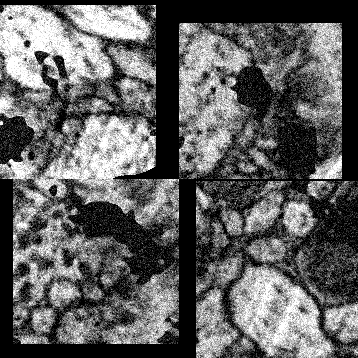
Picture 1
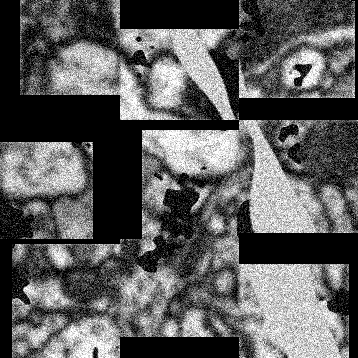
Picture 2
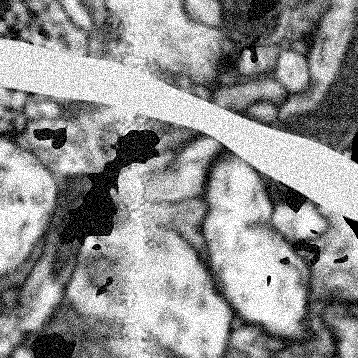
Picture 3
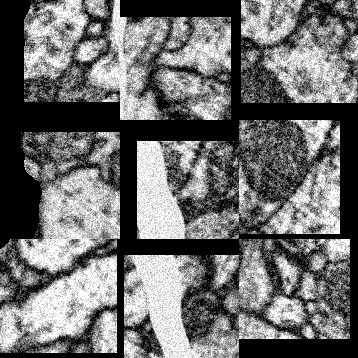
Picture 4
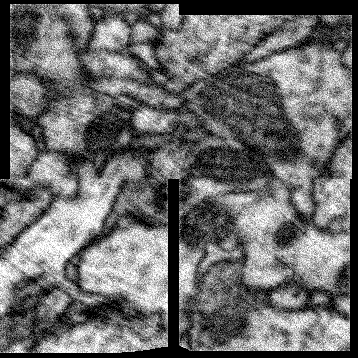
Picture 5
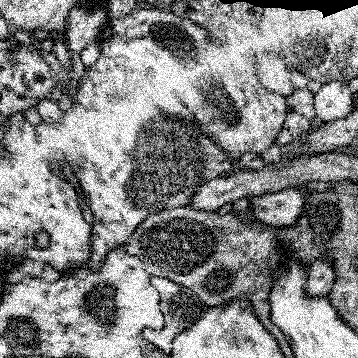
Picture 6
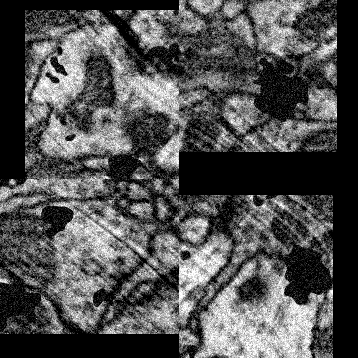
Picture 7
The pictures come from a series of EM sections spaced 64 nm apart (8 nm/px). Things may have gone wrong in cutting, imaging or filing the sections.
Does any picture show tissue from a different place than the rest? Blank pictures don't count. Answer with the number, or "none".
none

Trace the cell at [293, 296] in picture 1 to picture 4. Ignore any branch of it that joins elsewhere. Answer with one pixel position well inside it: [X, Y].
[66, 307]

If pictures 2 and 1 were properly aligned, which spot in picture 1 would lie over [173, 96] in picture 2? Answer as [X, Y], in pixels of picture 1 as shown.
[337, 317]

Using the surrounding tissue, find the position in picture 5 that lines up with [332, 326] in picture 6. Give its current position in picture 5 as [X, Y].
[47, 224]

